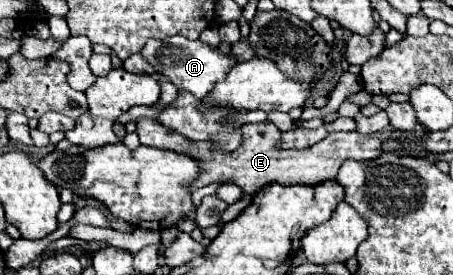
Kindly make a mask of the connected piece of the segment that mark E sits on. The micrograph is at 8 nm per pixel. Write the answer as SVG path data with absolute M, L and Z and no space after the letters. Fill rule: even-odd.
M139 118L137 120L137 134L141 136L143 146L153 146L153 148L165 148L165 150L175 150L189 154L201 162L201 176L193 182L193 188L207 186L211 182L233 182L237 184L243 192L247 194L257 194L263 186L267 184L317 184L325 180L335 180L341 164L345 160L373 160L381 156L381 142L389 138L397 138L401 134L399 130L395 132L391 126L387 126L381 132L363 136L359 132L333 132L327 138L323 138L319 144L303 150L285 150L279 148L281 142L281 130L271 124L271 122L261 122L261 124L243 124L241 134L243 142L241 148L235 152L223 152L215 142L189 142L181 138L179 134L173 134L167 126L159 126L157 120L149 118Z

